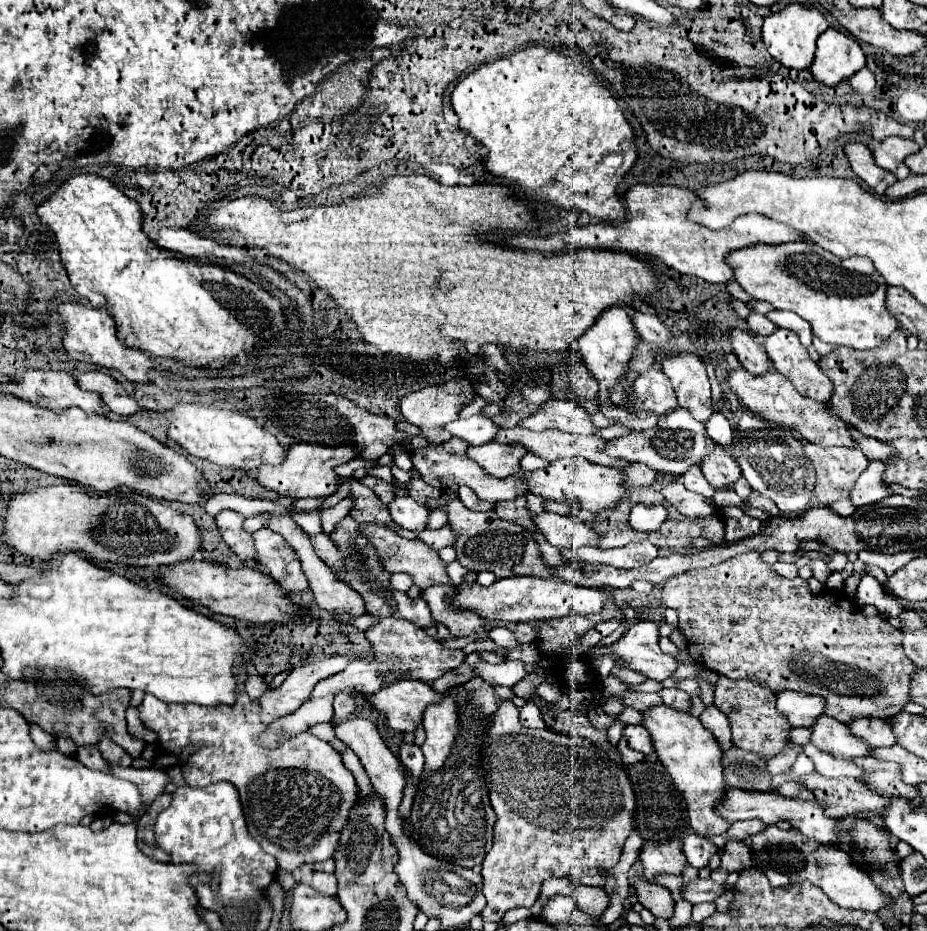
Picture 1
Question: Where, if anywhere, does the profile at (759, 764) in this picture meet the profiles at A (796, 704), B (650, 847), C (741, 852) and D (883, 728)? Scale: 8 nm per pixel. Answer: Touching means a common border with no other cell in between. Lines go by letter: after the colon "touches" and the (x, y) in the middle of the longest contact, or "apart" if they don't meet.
A: apart
B: apart
C: apart
D: apart

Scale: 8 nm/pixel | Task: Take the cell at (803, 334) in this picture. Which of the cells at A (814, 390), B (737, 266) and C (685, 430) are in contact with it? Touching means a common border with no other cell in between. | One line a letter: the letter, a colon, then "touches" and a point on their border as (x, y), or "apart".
A: touches (795, 334)
B: touches (799, 316)
C: apart

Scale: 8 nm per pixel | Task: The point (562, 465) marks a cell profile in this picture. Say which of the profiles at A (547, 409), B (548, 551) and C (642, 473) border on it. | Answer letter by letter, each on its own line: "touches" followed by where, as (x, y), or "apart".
A: apart
B: apart
C: touches (624, 477)

